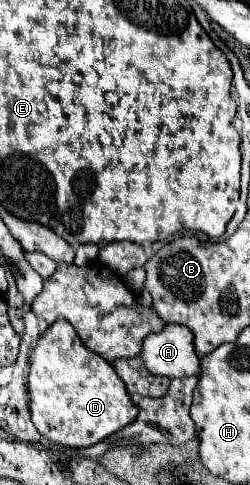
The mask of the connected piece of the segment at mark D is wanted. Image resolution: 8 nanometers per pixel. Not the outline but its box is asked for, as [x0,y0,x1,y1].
[28,318,136,446]

